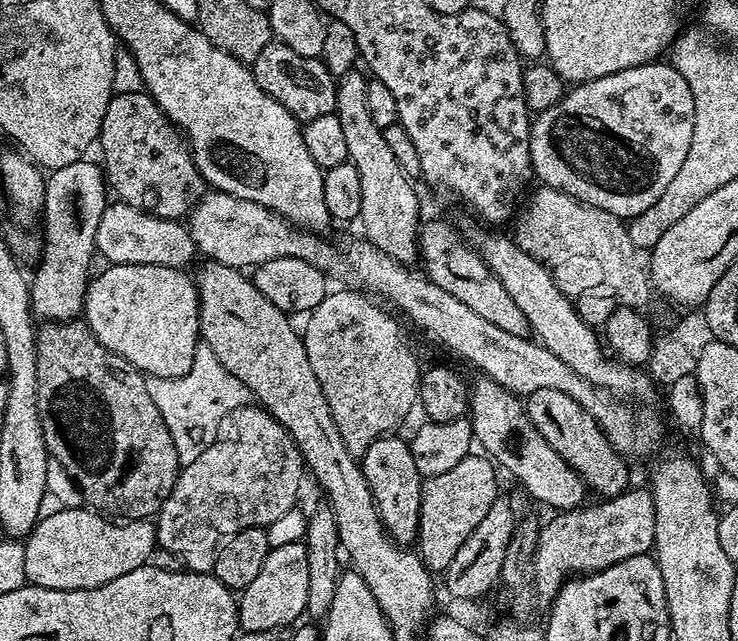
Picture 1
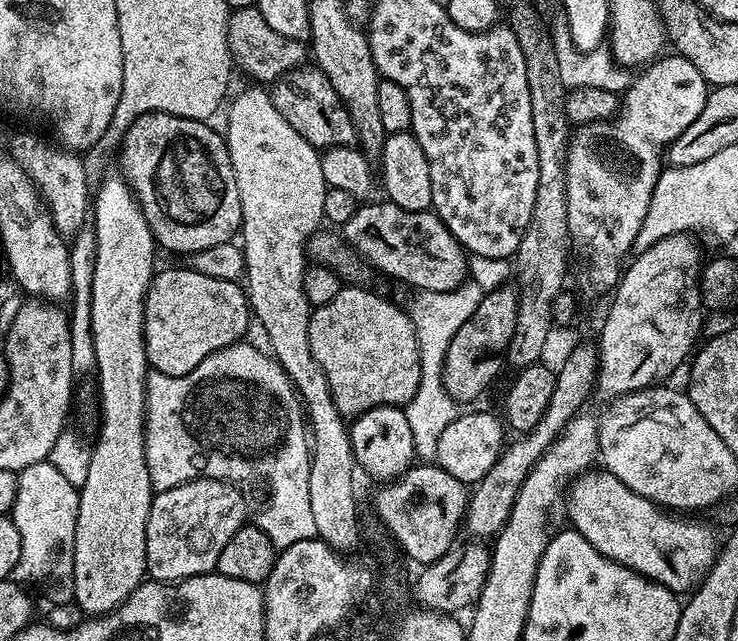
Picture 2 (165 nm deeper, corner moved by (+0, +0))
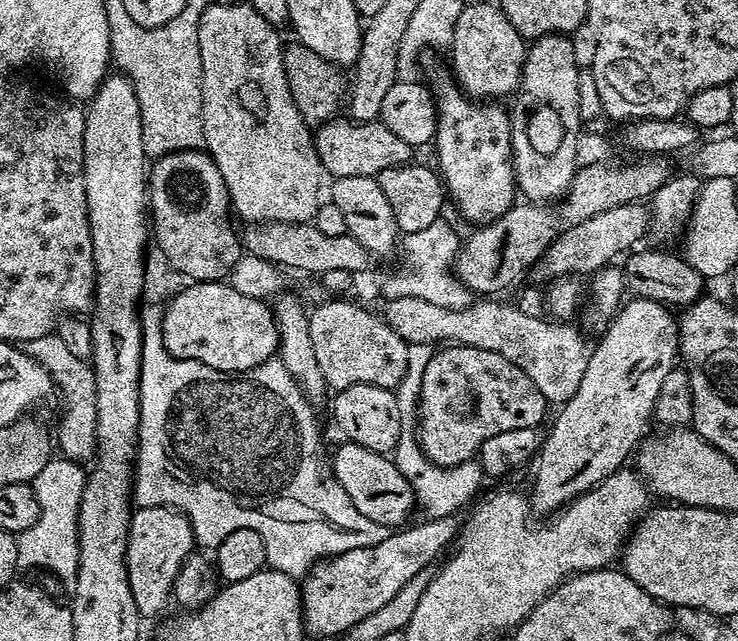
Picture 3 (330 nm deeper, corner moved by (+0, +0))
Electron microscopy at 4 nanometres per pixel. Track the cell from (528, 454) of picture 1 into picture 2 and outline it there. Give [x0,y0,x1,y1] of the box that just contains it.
[566,470,718,594]

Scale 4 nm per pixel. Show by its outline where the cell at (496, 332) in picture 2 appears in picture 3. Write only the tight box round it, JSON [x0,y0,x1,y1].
[530,202,649,281]

